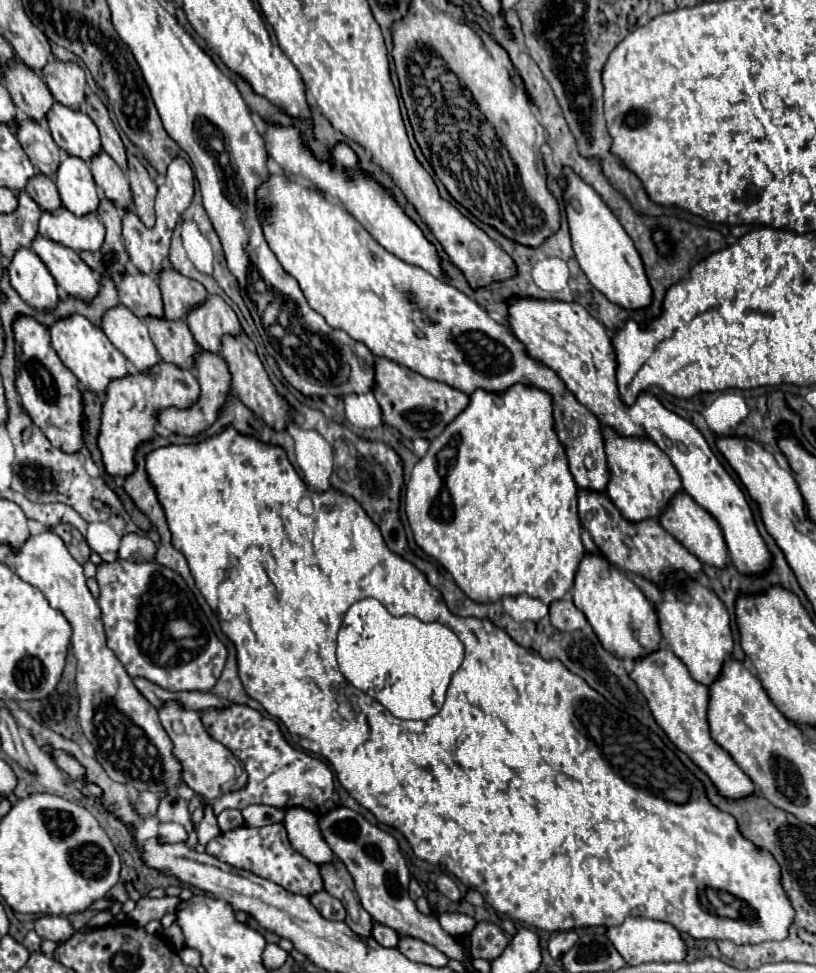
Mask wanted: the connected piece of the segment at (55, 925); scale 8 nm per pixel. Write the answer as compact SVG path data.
M42 916L34 922L34 930L40 938L52 940L58 944L68 942L72 938L72 934L76 932L72 922L66 916Z

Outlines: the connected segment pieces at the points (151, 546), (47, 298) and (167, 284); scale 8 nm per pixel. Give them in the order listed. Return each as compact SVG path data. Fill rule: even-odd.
M126 534L122 536L122 544L118 550L118 556L122 560L132 560L132 562L146 562L154 556L156 544L146 538L146 536L138 536L138 534Z
M18 248L6 268L8 276L10 276L10 284L12 288L20 294L20 298L24 302L28 302L32 308L38 310L50 310L56 306L58 302L58 290L56 290L56 282L52 278L52 274L46 270L44 262L38 262L38 256L34 254L34 250L30 248Z
M164 268L158 274L158 284L164 300L164 316L170 320L186 318L186 310L206 298L206 290L198 280L182 276L174 268Z

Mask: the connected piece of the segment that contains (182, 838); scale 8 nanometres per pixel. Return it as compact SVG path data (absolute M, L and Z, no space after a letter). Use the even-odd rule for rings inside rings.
M166 822L166 824L160 824L160 830L158 830L158 840L160 842L186 842L186 832L182 830L180 824L176 822Z

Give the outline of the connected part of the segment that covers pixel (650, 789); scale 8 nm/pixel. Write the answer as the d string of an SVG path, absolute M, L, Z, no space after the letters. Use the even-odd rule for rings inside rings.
M230 426L220 434L214 434L196 444L170 444L152 450L150 454L146 454L146 472L164 508L168 528L172 532L174 548L184 554L198 590L202 592L208 606L216 614L222 632L236 646L238 676L248 696L260 702L270 716L280 718L298 746L302 746L308 752L324 756L336 770L336 776L340 784L346 788L346 792L358 804L368 808L378 822L400 830L418 858L444 868L448 874L456 876L466 888L478 890L499 915L504 915L524 926L528 925L548 932L564 932L588 928L588 926L610 928L610 926L620 926L628 916L642 916L650 920L670 922L678 932L688 934L696 940L730 940L734 944L760 944L768 940L784 940L788 936L788 928L794 922L794 908L782 888L778 862L772 858L768 850L752 844L748 838L740 834L738 822L732 814L726 814L718 810L714 804L710 804L702 782L682 764L676 752L668 748L658 734L654 734L650 728L640 724L636 718L630 718L622 714L618 708L614 708L602 694L590 688L580 676L570 672L562 662L544 660L538 652L522 648L506 634L506 630L494 626L490 620L462 618L452 614L442 594L428 584L426 576L412 562L394 554L386 546L378 526L370 520L370 516L354 498L342 494L336 488L328 488L324 492L312 492L290 464L284 448L266 444L248 434L240 434ZM304 496L310 496L314 502L314 512L310 516L298 512L300 498ZM362 598L378 598L392 616L410 614L420 618L422 622L440 622L450 630L454 630L462 640L466 648L464 662L452 674L450 686L446 690L444 706L436 716L424 722L400 720L392 716L380 702L370 700L364 694L346 686L344 676L336 664L336 634L342 624L342 614ZM342 698L358 704L358 712L352 720L346 720L338 714L338 700ZM684 784L688 786L686 790L690 790L688 802L686 804L670 802L664 790L684 790Z

